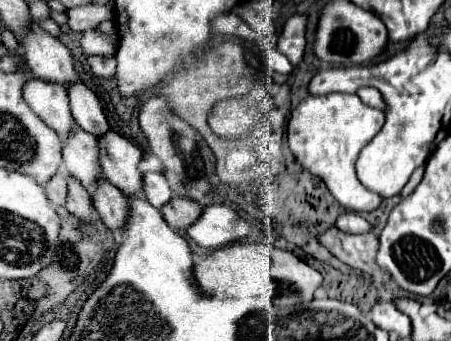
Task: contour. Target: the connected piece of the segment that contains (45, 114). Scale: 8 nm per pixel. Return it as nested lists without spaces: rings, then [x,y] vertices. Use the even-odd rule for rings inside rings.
[[[33,78],[25,84],[23,96],[31,110],[39,114],[41,120],[61,136],[61,140],[65,140],[71,130],[77,128],[69,110],[67,90],[63,90],[63,86]]]

